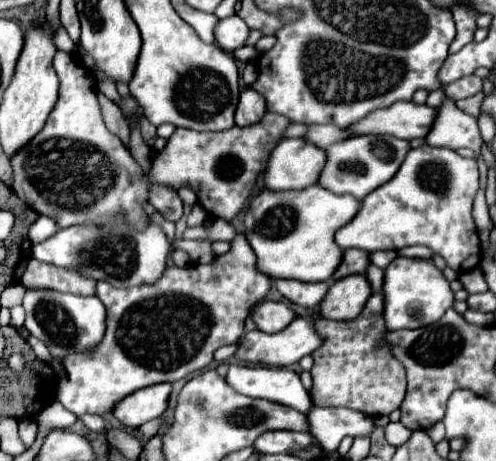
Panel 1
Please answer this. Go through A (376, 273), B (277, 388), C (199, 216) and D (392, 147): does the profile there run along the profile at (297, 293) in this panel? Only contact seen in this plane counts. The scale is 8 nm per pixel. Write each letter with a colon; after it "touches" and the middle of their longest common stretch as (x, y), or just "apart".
A: apart
B: apart
C: apart
D: apart

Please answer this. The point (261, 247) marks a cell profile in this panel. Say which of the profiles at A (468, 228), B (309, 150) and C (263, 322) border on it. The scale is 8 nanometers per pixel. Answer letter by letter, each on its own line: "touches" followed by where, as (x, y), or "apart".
A: touches (343, 227)
B: touches (290, 189)
C: apart

